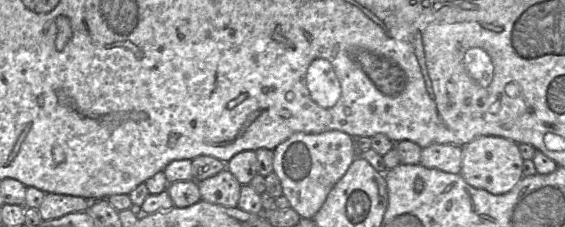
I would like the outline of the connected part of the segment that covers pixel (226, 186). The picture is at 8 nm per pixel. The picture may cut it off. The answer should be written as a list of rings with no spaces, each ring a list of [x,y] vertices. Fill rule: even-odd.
[[[228,169],[197,182],[201,200],[226,207],[237,207],[242,184]]]

